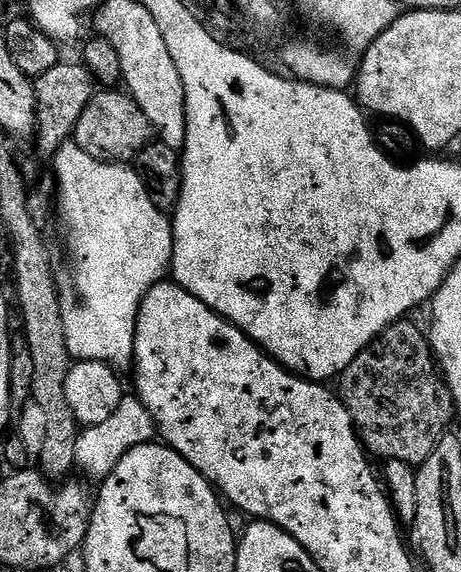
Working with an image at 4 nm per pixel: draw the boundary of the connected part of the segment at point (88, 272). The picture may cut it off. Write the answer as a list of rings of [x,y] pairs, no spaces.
[[[72,141],[58,149],[51,163],[57,174],[57,191],[61,194],[61,215],[69,230],[69,255],[73,258],[73,283],[78,295],[78,299],[64,300],[61,313],[69,356],[78,362],[93,360],[115,369],[128,368],[132,364],[135,329],[143,297],[170,274],[173,266],[170,216],[151,201],[145,183],[132,166],[105,163],[83,153]]]

